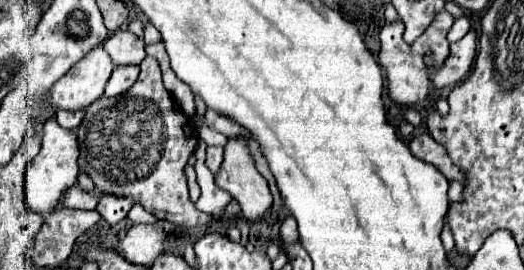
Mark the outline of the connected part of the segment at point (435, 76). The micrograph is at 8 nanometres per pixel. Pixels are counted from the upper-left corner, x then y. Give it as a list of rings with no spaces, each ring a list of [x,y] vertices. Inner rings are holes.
[[[470,28],[470,32],[462,40],[450,44],[450,56],[444,62],[444,66],[440,70],[432,70],[430,78],[434,86],[444,88],[460,84],[468,76],[474,56],[476,56],[476,30]]]

